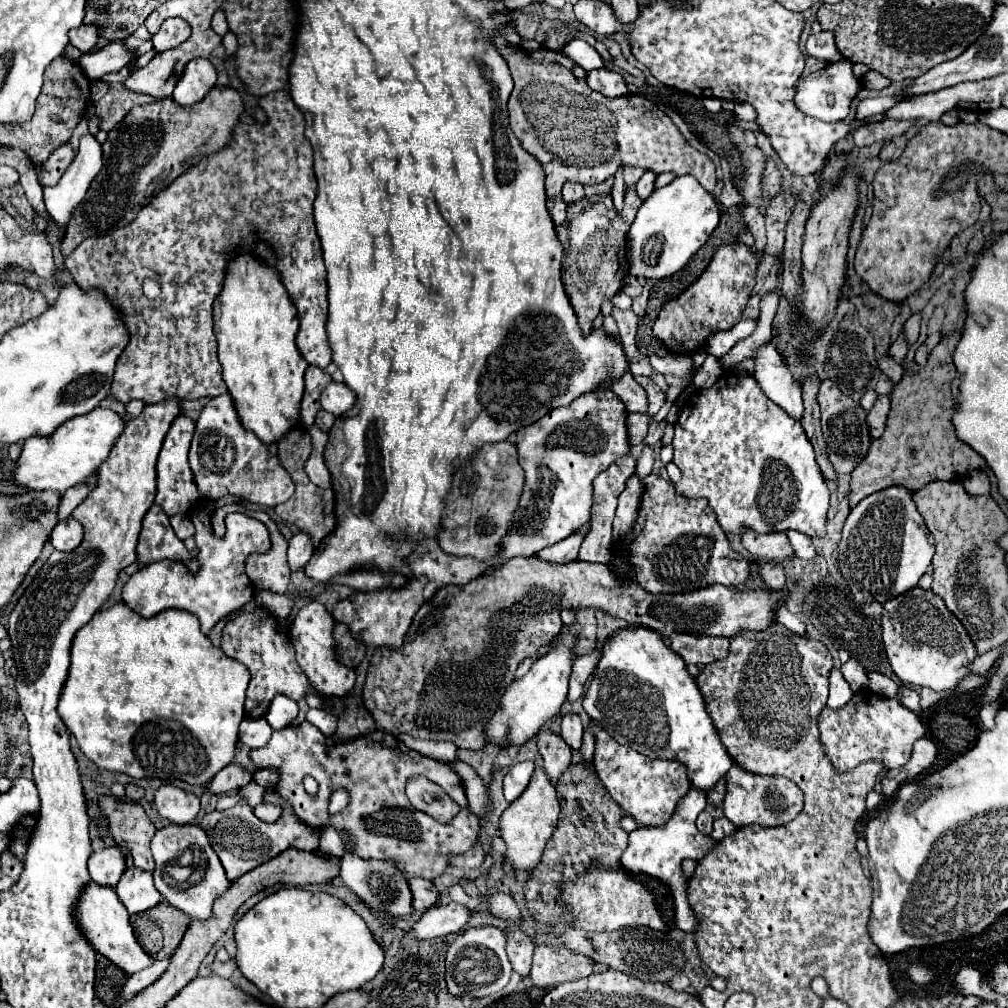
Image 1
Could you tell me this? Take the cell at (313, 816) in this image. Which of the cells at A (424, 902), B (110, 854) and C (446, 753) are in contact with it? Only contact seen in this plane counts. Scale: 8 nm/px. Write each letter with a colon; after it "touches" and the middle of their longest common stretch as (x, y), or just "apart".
A: touches (421, 877)
B: apart
C: touches (419, 752)

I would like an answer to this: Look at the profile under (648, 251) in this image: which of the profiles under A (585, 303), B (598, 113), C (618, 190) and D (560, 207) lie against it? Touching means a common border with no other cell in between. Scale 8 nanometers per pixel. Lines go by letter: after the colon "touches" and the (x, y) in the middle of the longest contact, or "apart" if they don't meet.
A: touches (626, 236)
B: touches (698, 181)
C: apart
D: apart

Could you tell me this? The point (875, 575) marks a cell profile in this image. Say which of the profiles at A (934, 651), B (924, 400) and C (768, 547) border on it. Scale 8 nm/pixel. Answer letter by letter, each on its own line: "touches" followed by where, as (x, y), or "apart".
A: touches (901, 595)
B: touches (882, 489)
C: apart

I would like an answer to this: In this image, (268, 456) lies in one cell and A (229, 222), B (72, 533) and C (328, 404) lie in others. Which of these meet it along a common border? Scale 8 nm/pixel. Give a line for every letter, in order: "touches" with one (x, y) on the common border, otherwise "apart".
A: touches (219, 395)
B: apart
C: apart

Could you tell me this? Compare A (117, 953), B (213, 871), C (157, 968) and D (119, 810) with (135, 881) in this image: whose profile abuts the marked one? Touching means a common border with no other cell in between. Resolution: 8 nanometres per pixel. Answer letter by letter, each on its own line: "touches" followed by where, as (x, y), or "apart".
A: touches (121, 901)
B: touches (156, 887)
C: apart
D: touches (143, 869)

